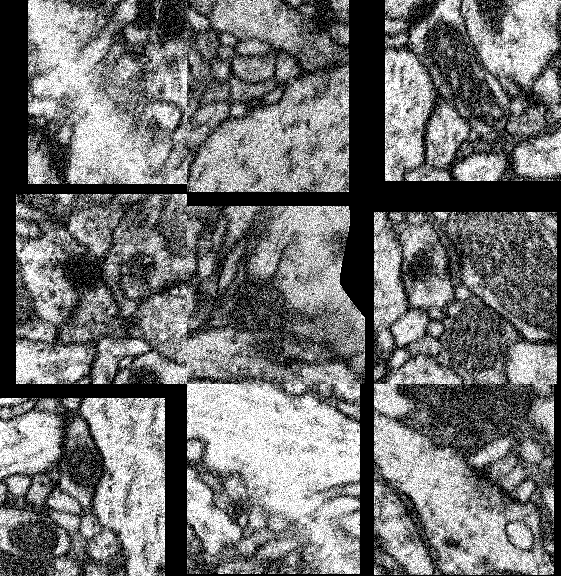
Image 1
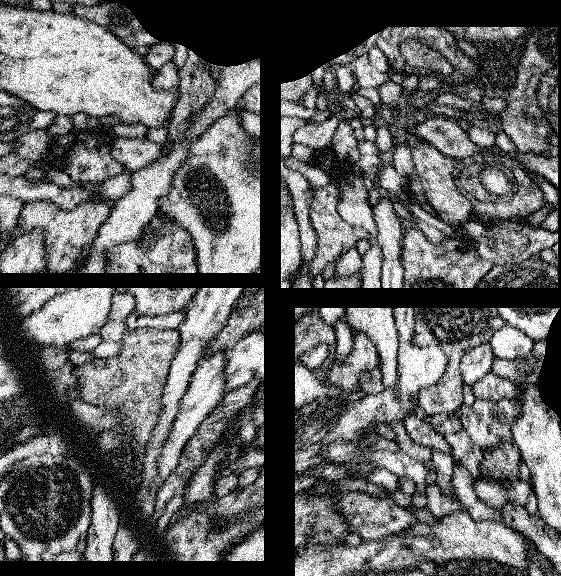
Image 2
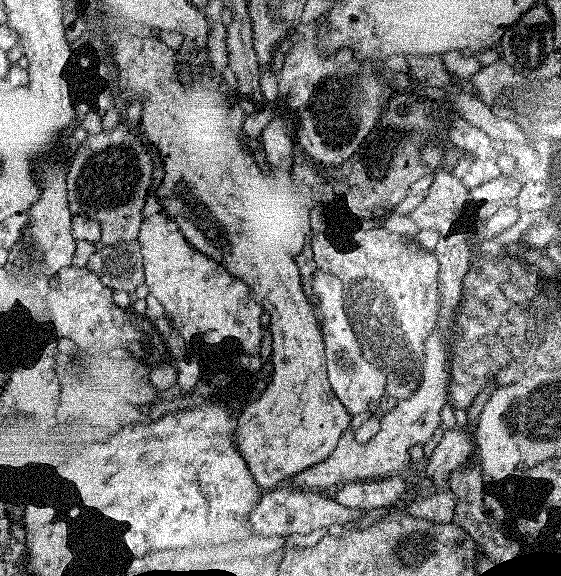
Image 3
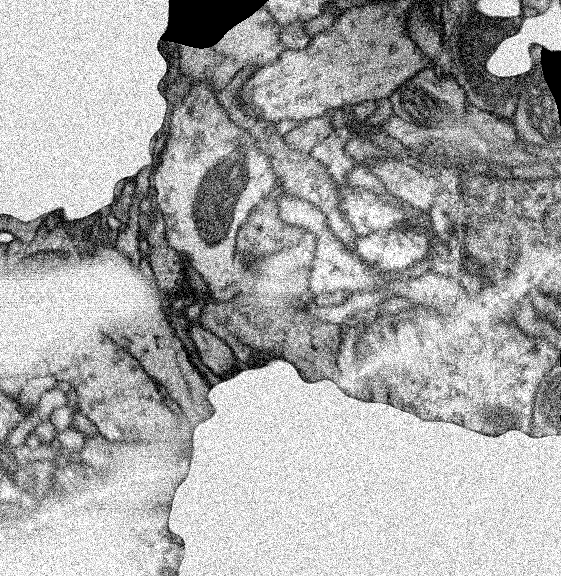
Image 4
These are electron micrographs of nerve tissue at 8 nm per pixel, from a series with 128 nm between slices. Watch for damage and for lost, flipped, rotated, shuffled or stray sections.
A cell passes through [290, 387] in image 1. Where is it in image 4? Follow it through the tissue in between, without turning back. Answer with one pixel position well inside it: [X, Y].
[206, 193]

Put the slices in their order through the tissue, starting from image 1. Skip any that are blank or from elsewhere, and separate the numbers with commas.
1, 3, 4, 2

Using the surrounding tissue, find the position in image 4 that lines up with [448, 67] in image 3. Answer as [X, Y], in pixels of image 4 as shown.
[341, 126]

